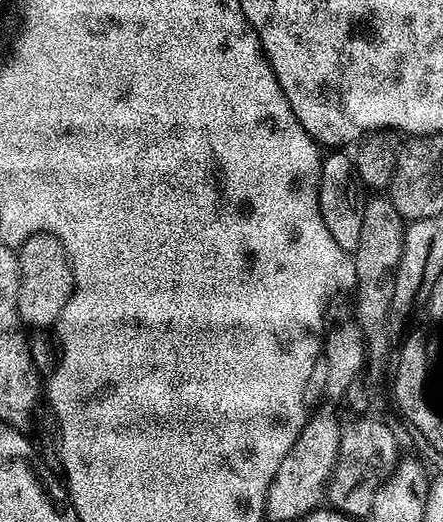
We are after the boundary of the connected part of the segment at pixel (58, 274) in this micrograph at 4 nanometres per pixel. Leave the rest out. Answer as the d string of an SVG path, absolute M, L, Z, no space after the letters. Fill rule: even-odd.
M35 233L18 246L19 294L17 307L19 320L27 327L51 327L59 320L65 303L75 290L75 276L71 261L61 244L51 233Z

